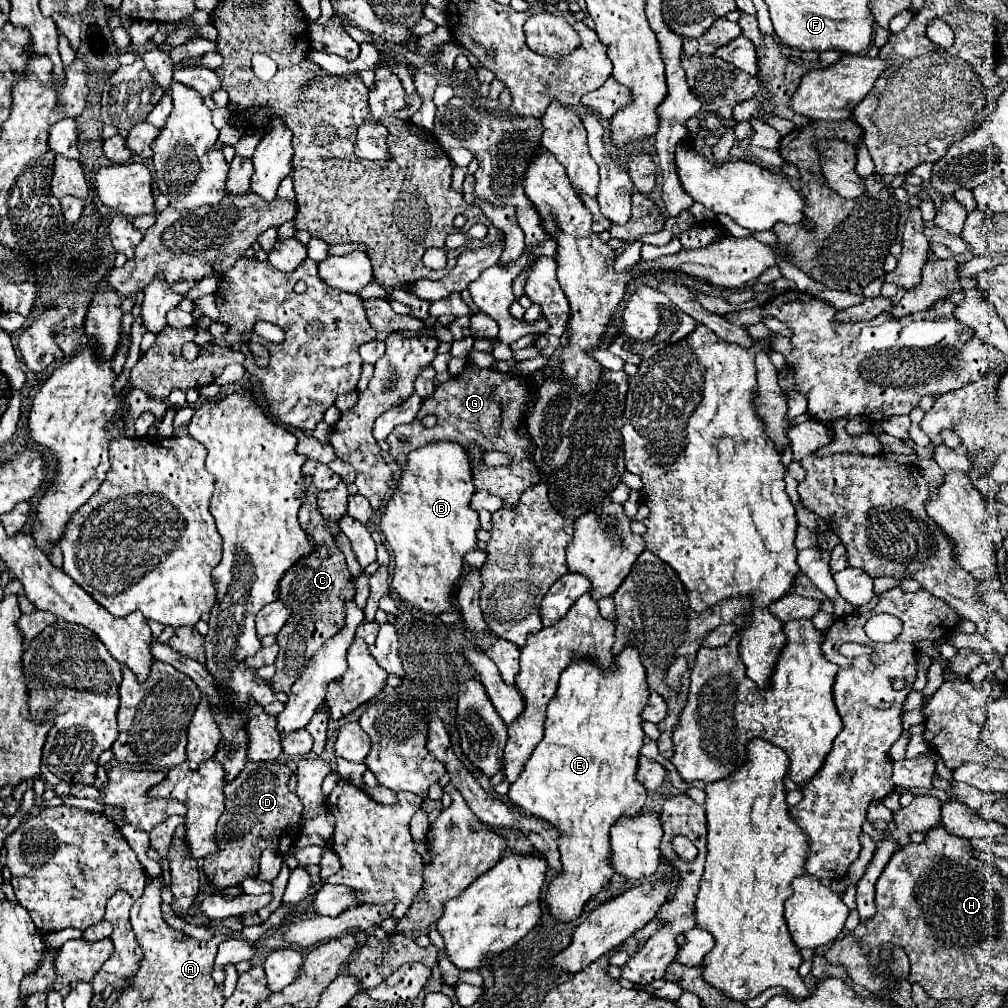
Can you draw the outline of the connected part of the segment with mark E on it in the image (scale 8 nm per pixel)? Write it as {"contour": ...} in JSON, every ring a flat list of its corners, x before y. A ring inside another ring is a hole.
{"contour":[[627,644,609,668,601,668,591,656,577,656,563,670,559,678,559,688,555,698,547,708,545,720,545,736,531,752,525,762,523,772,509,788,509,800,513,806,521,808,527,814,547,820,559,830,559,852,563,862,563,872,557,876,547,890,547,906,551,914,563,922,575,920,585,902,601,892,609,876,613,876,611,864,611,848,609,848,609,828,623,814,635,814,647,800,647,790,641,780,637,780,639,752,643,746,643,708,649,700,649,686,645,680,645,666,641,664,641,656,637,644]]}

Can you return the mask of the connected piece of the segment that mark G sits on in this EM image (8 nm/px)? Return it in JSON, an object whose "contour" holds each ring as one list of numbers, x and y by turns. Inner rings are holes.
{"contour":[[465,362,465,368,459,376,453,376,451,380,443,382,435,388,433,396,423,400,423,406,417,414,417,418,411,424,401,424,393,428,393,432,387,436,389,454,399,464,407,464,407,454,415,450,417,446,425,446,429,442,437,440,451,440,463,446,463,450,469,454,469,446,477,444,481,450,481,458,489,452,503,452,511,458,511,464,507,466,489,466,481,460,481,464,471,464,473,468,473,484,475,490,491,492,499,498,503,498,503,508,517,508,521,494,543,480,541,472,531,460,529,446,533,440,529,436,523,436,519,430,525,428,525,418,533,410,533,404,537,400,535,388,529,384,527,376,519,376,513,372,499,372,495,368,479,368,473,362],[425,414,435,414,439,418,437,426,427,430,421,424,421,418]]}

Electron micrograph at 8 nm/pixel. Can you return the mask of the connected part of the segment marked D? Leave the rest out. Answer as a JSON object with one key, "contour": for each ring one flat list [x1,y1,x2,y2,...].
{"contour":[[245,762,239,776,225,786,225,812,217,824,219,852,203,860,203,872,213,882,215,892,225,886,241,884,249,876,259,872,259,856,263,850,285,854,295,842,301,828,303,804,297,794,289,792,287,782,291,770,281,762]]}

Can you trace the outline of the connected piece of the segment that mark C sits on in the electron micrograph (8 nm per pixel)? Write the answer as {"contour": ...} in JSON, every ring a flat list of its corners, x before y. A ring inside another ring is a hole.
{"contour":[[307,492,303,498,299,508,299,522,301,528,311,536,313,552,297,560,279,582,279,600,285,604,285,608,291,608,291,616,285,622,285,628,281,628,281,632,275,636,279,656,275,660,277,672,271,680,273,692,289,692,321,644,341,630,345,624,345,600,355,596,355,580,349,574,345,556,335,546,335,536,332,534,341,531,339,523,330,522,319,512,313,492],[323,530,327,532,324,543]]}

